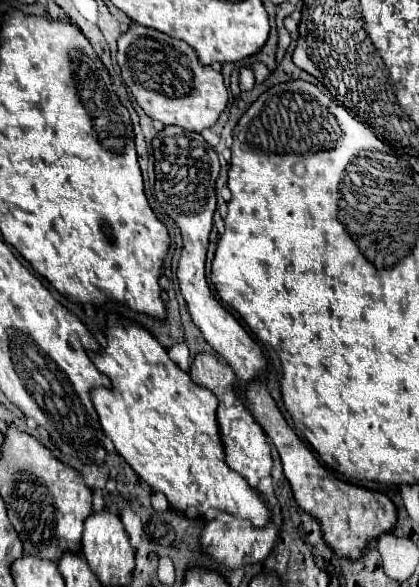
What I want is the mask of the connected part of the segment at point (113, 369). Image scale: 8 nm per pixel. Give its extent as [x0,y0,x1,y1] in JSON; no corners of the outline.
[91,315,271,527]

